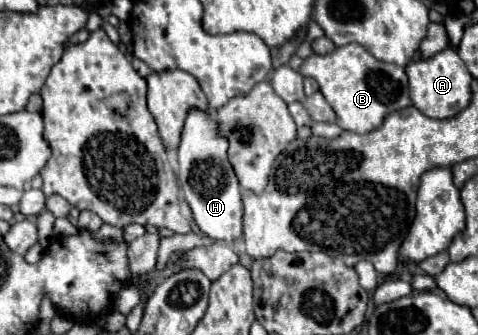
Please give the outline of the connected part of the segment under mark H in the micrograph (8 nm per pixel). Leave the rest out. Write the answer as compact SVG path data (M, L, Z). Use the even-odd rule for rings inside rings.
M191 110L185 128L181 134L181 146L177 150L177 158L181 164L179 180L181 188L185 190L185 198L193 210L195 224L203 234L211 240L225 240L233 242L243 236L241 218L243 218L243 204L237 176L227 160L227 138L217 134L217 122L211 114L203 110Z

